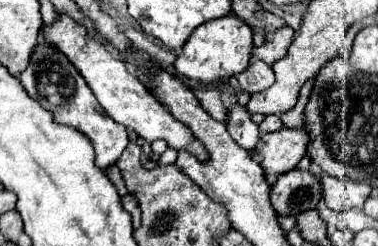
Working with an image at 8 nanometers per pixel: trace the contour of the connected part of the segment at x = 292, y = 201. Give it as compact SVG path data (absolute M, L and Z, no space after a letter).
M292 169L282 173L272 185L272 207L278 215L298 215L308 209L316 209L322 199L320 179L302 169Z

